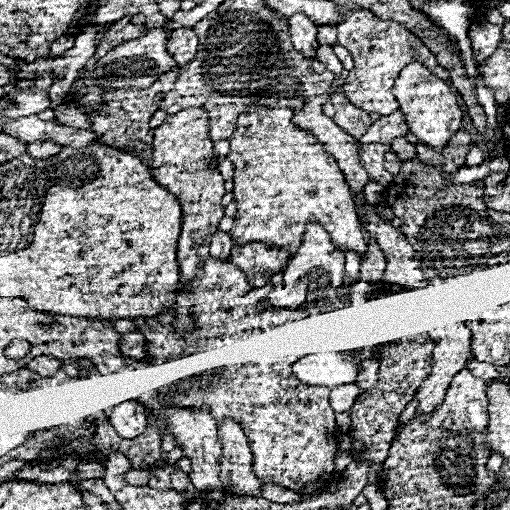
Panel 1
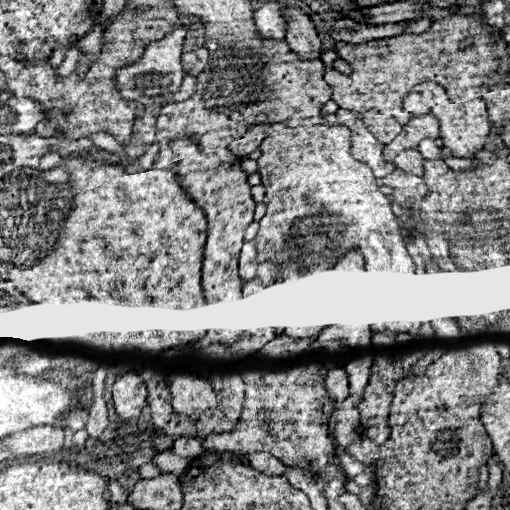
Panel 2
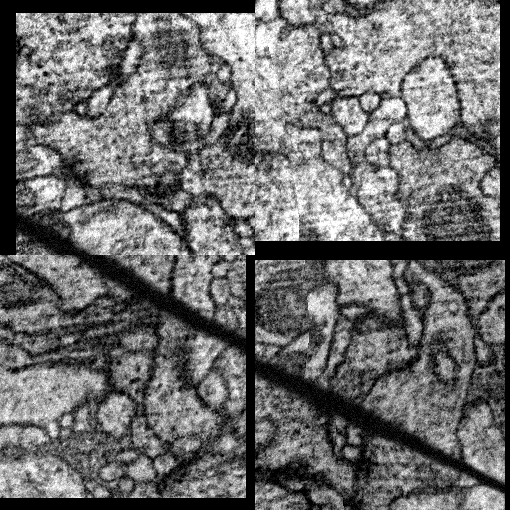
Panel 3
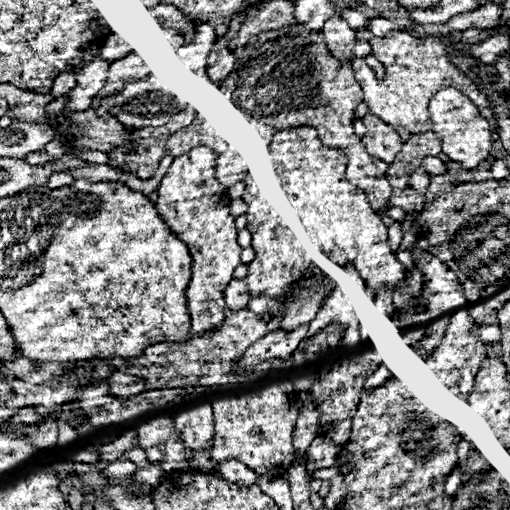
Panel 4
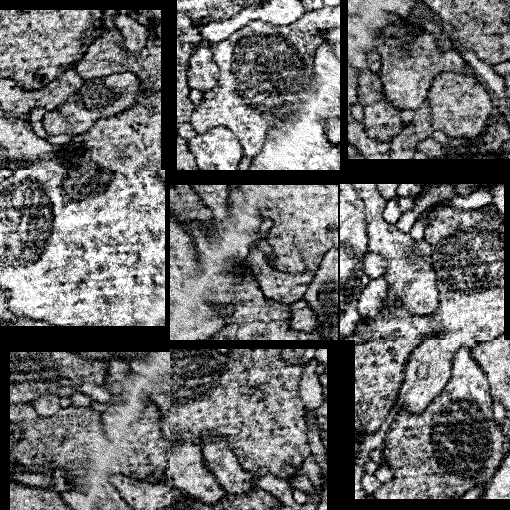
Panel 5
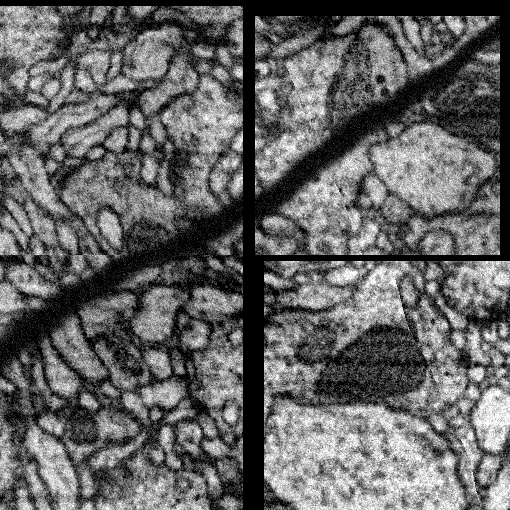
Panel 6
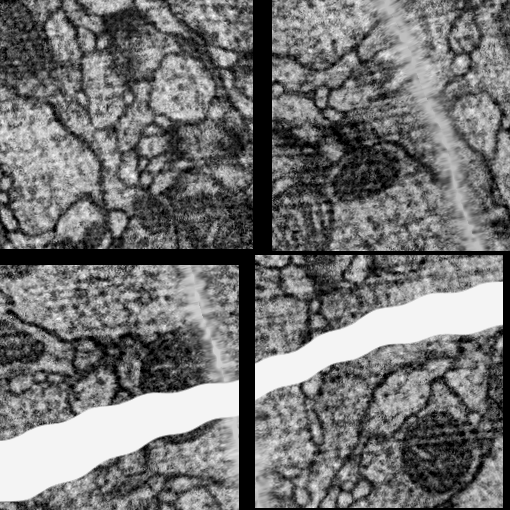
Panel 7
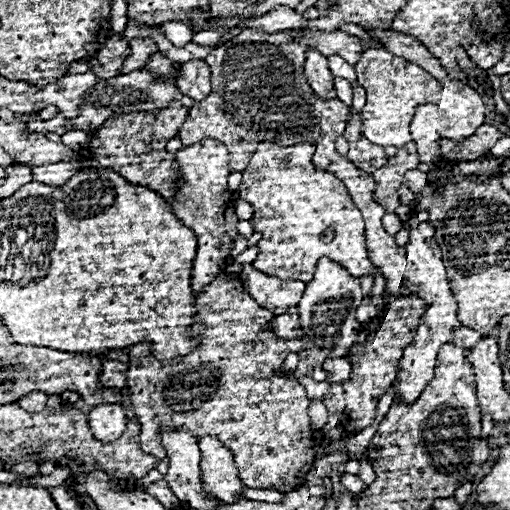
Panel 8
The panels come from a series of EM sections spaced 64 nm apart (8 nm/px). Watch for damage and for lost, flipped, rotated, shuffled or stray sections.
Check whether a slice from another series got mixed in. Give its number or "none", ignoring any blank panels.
6

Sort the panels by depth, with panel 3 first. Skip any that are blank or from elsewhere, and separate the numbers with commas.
3, 2, 4, 1, 8, 5, 7

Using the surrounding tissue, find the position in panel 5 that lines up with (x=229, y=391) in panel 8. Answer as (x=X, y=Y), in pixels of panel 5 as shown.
(x=224, y=377)

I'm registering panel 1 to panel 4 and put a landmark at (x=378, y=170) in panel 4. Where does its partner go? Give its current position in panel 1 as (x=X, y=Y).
(x=348, y=145)

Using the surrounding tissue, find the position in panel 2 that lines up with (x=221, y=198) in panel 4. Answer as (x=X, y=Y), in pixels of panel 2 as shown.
(x=239, y=162)

